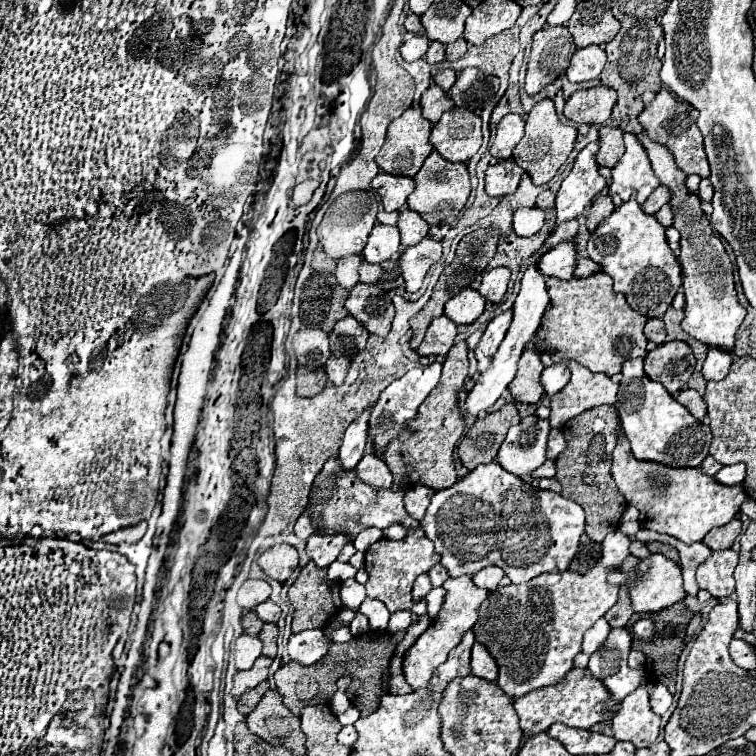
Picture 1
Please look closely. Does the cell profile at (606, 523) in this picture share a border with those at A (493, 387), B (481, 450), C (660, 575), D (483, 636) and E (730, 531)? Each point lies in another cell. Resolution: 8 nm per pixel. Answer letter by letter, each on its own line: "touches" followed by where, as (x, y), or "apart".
A: apart
B: apart
C: apart
D: touches (608, 533)
E: apart

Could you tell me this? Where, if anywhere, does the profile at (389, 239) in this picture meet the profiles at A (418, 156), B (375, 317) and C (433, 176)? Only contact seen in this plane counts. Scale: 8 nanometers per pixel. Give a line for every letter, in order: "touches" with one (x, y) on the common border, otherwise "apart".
A: apart
B: apart
C: apart

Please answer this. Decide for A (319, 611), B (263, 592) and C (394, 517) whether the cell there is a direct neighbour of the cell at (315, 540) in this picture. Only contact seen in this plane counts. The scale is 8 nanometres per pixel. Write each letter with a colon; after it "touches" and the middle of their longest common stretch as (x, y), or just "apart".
A: touches (317, 566)
B: apart
C: touches (331, 533)

